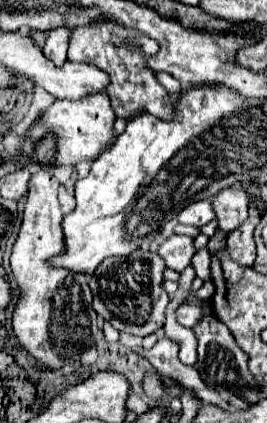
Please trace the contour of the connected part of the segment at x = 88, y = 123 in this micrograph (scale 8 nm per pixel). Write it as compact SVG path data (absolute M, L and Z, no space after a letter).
M95 93L89 97L83 97L81 101L69 101L69 99L57 99L39 121L31 125L27 131L27 137L23 141L23 155L27 157L27 163L33 163L33 141L37 137L43 137L49 131L57 133L57 165L77 165L81 161L93 163L105 149L105 145L113 137L113 125L115 125L115 111L111 107L111 99L107 93Z

